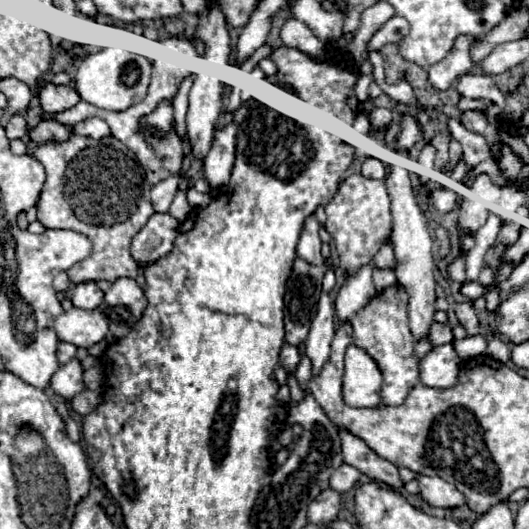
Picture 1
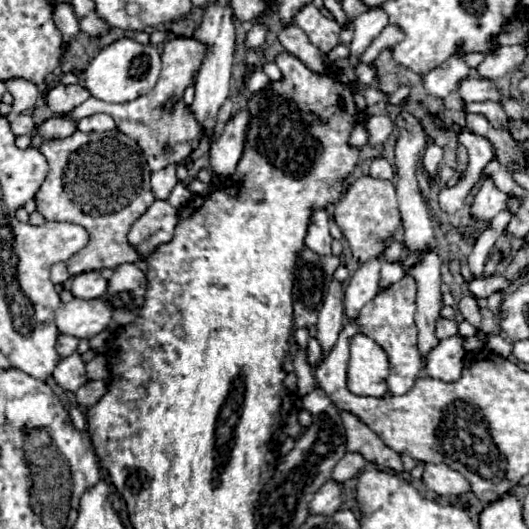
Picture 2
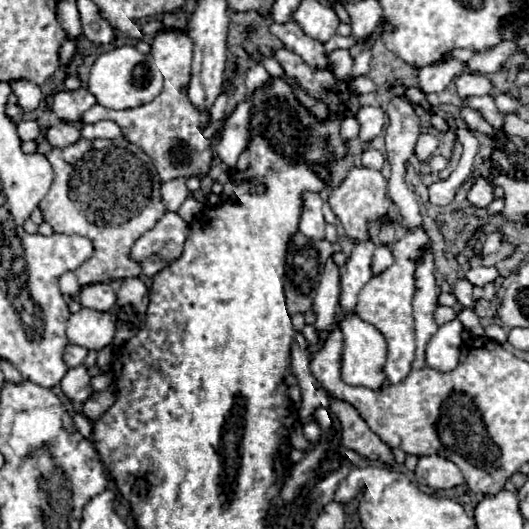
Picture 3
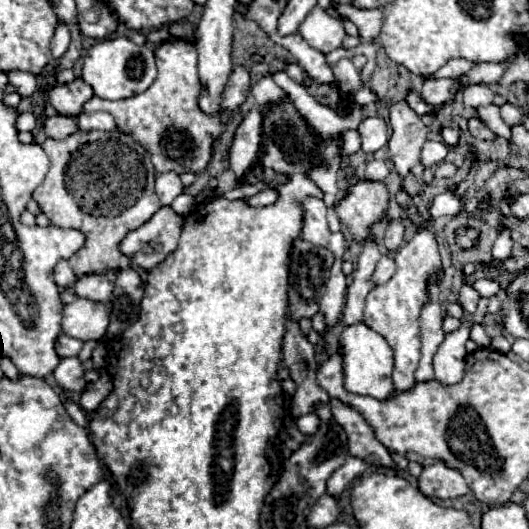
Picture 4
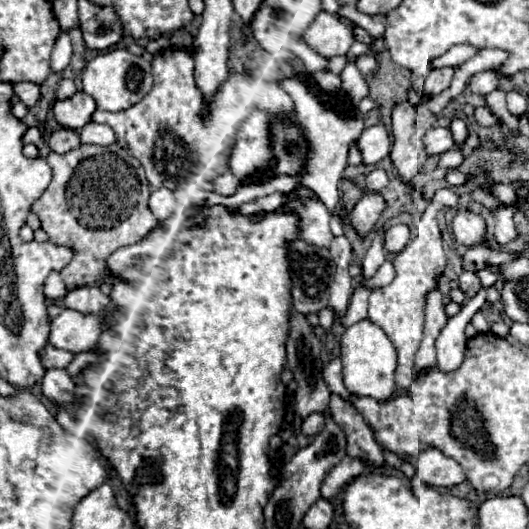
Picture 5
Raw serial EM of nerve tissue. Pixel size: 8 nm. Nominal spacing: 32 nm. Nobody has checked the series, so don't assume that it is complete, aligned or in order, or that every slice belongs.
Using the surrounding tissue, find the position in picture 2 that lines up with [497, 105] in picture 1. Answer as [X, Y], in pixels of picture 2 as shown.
[497, 107]

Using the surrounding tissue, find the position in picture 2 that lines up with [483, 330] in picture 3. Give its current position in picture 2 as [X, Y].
[486, 344]

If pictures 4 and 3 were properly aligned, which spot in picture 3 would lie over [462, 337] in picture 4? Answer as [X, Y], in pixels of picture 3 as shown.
[457, 328]

